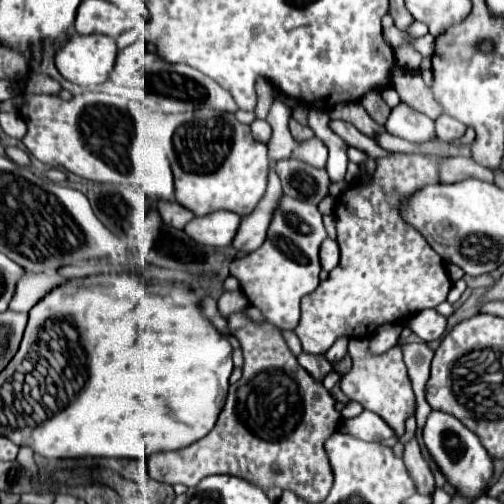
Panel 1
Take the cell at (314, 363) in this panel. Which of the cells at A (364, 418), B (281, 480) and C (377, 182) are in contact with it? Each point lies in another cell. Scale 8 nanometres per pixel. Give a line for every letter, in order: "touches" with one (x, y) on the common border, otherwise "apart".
A: apart
B: touches (306, 369)
C: touches (312, 353)

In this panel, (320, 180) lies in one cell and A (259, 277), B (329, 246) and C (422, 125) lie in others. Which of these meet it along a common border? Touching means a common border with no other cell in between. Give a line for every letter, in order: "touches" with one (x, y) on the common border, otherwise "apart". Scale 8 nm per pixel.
A: touches (299, 199)
B: apart
C: apart

